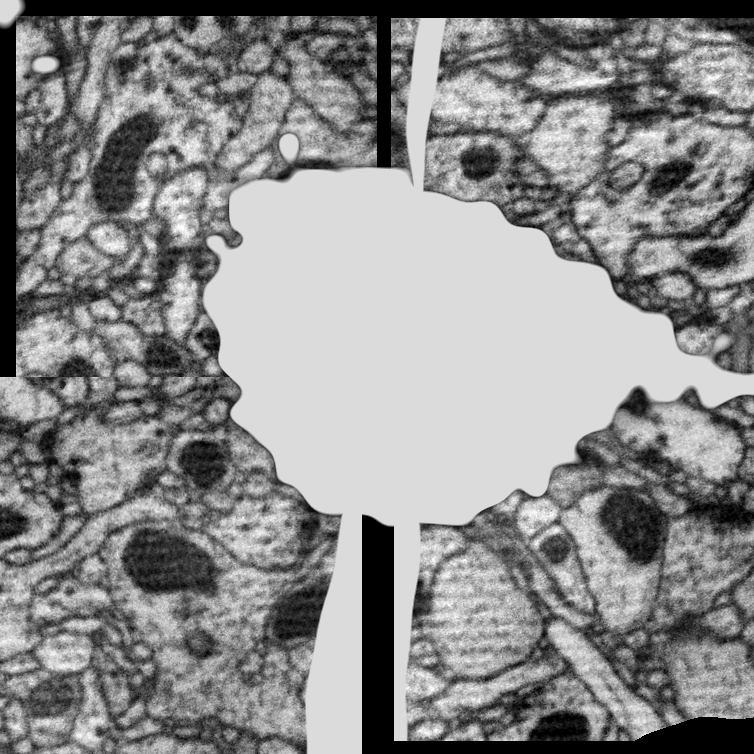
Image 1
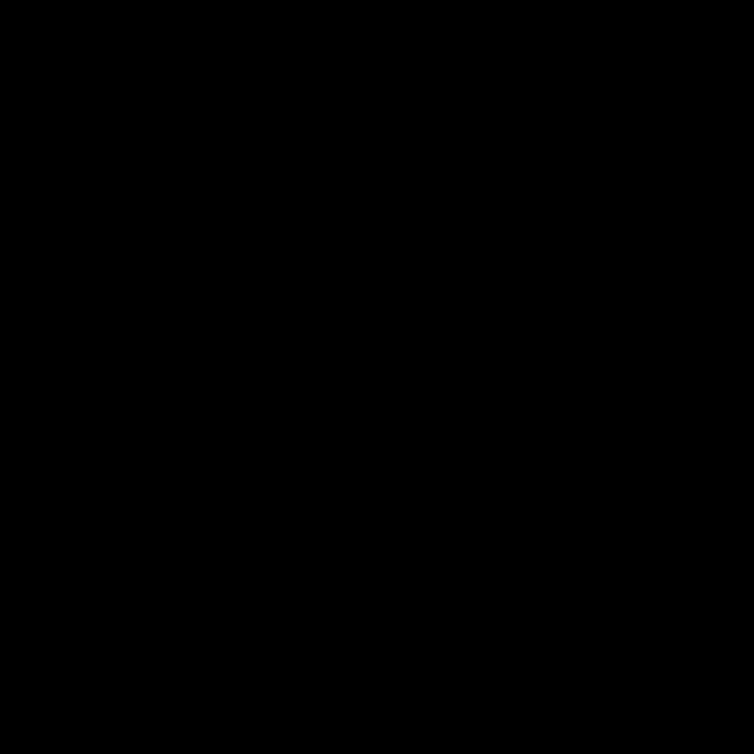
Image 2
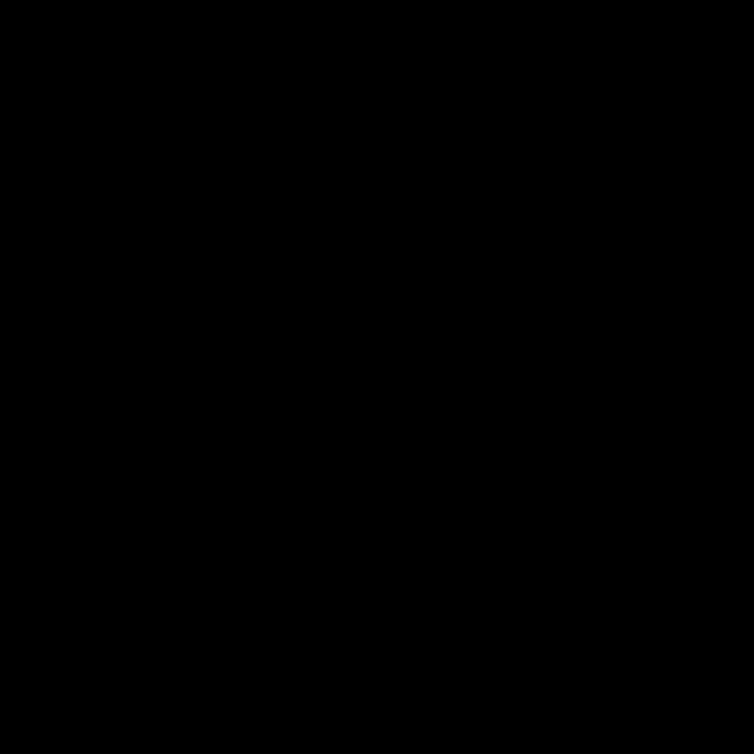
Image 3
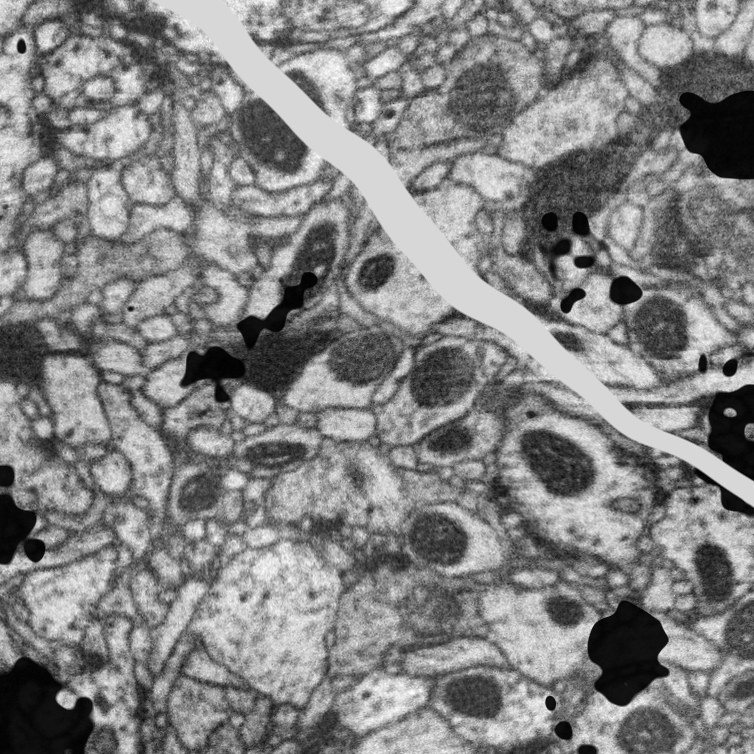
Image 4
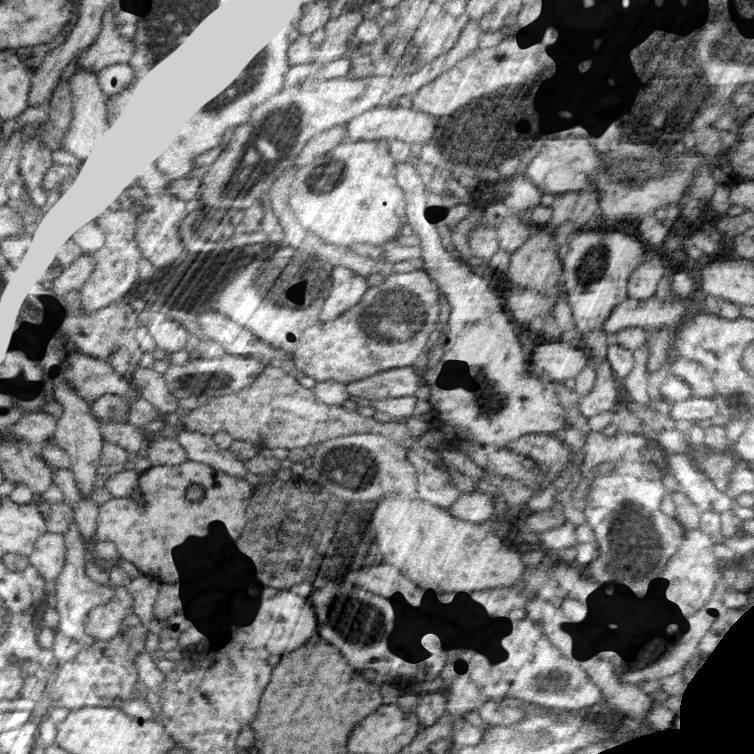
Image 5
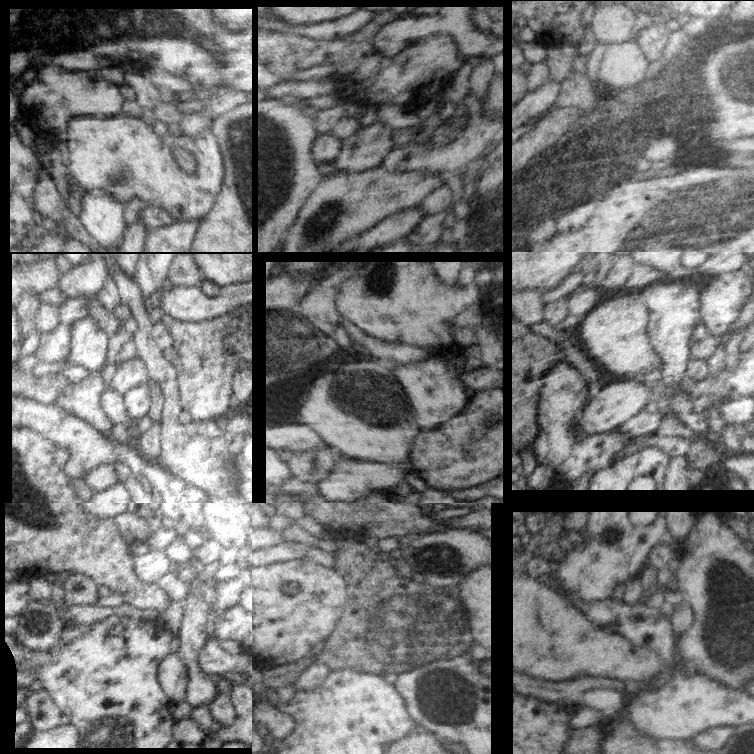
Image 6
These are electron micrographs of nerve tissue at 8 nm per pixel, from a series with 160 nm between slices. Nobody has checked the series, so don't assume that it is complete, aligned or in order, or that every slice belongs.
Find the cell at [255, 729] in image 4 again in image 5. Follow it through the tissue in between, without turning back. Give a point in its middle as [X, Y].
[296, 530]

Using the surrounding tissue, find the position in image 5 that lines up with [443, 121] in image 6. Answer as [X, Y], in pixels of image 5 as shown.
[386, 43]

